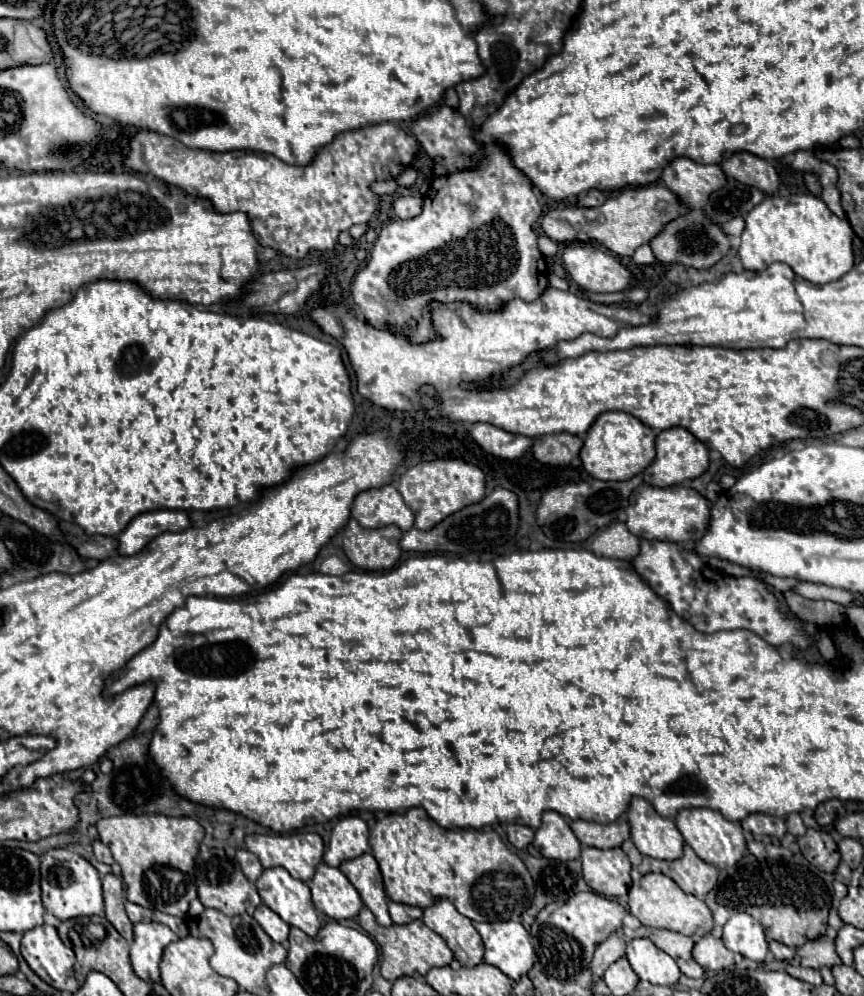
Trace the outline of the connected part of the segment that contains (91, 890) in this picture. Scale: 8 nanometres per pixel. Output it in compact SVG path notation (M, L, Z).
M52 848L42 856L42 904L46 912L54 914L58 920L68 920L76 916L102 916L104 900L102 900L102 884L98 870L84 860L80 854L68 848Z

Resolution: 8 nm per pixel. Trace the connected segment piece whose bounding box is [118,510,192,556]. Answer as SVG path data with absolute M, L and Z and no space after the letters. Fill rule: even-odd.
M184 510L144 512L142 516L136 516L120 534L118 552L126 552L130 556L140 552L154 536L160 536L162 532L182 532L182 528L190 526L192 522Z

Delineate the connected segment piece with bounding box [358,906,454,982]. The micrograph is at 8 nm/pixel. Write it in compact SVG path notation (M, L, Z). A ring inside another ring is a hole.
M364 906L358 914L358 924L366 930L366 934L370 938L374 938L382 950L382 962L380 962L380 972L386 980L396 980L400 976L426 976L428 970L432 970L433 967L448 966L452 962L452 950L446 946L446 942L436 936L430 928L424 926L422 920L414 920L406 926L398 926L398 924L392 924L390 928L382 928L376 920L374 920L374 914ZM420 972L422 974L416 974Z

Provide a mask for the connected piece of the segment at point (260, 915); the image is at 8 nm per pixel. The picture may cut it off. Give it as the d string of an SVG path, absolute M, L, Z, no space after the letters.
M260 904L256 908L256 912L254 912L254 918L258 920L258 924L266 930L266 934L274 942L280 942L280 944L288 942L288 930L290 930L290 926L276 912L272 912L268 906Z

